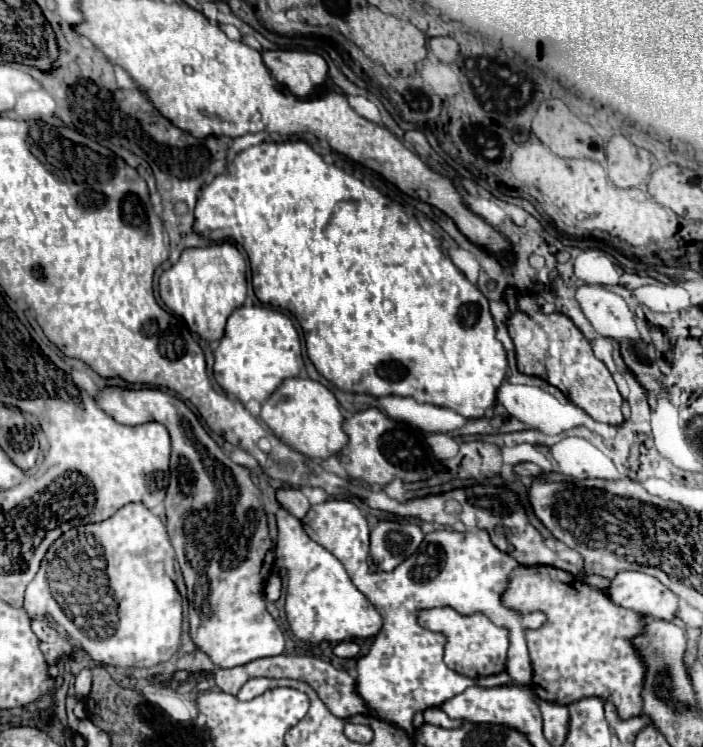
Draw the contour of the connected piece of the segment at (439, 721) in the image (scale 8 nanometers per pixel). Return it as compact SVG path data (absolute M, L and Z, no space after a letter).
M430 708L424 712L424 722L440 728L460 728L462 720L450 720L440 708Z

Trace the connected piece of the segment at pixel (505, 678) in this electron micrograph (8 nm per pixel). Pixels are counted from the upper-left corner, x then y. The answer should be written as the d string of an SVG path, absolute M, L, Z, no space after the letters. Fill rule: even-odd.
M500 672L500 674L476 680L476 686L480 686L480 688L496 688L502 684L514 684L514 680L508 676L508 672Z

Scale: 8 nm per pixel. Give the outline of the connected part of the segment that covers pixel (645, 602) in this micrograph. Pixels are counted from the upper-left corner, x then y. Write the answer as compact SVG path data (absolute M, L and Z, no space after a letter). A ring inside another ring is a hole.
M618 572L618 576L610 580L610 592L606 594L622 608L630 608L660 620L672 620L678 610L678 596L660 580L644 572Z

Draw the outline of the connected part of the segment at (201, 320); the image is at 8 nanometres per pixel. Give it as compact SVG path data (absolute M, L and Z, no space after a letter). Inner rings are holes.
M222 242L206 248L188 248L180 260L160 276L160 298L178 316L184 318L188 328L202 340L220 340L226 330L230 312L244 306L248 296L246 262L234 244Z

